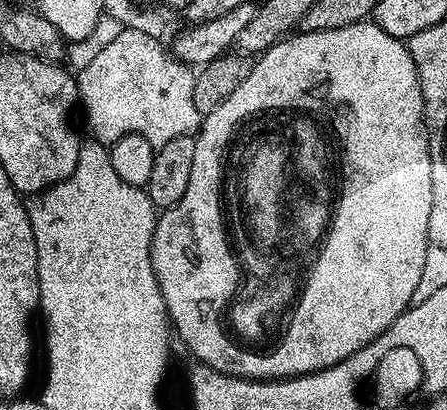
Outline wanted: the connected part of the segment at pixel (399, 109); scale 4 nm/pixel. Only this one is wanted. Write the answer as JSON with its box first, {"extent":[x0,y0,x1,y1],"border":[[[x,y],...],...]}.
{"extent":[151,20,431,380],"border":[[[372,20],[356,22],[343,28],[330,30],[306,30],[296,35],[297,42],[282,40],[276,42],[264,55],[256,59],[249,76],[267,76],[271,82],[279,82],[279,94],[283,102],[315,102],[315,94],[333,94],[335,102],[347,104],[350,114],[347,119],[345,143],[349,150],[347,159],[347,189],[344,202],[341,203],[341,214],[337,214],[337,226],[333,229],[333,238],[329,246],[325,246],[321,262],[317,262],[317,270],[233,270],[233,262],[229,262],[229,250],[225,250],[225,238],[221,238],[221,222],[217,222],[217,206],[201,206],[205,200],[205,180],[197,178],[197,182],[187,180],[187,192],[183,192],[183,200],[179,200],[172,208],[160,215],[159,224],[153,229],[153,247],[151,260],[153,271],[157,277],[159,288],[163,292],[165,311],[169,314],[172,329],[181,337],[181,342],[189,346],[196,361],[202,366],[210,366],[224,374],[236,378],[256,378],[258,380],[276,380],[279,378],[298,378],[301,374],[314,374],[316,370],[326,370],[329,366],[347,360],[359,348],[371,344],[371,340],[379,337],[399,315],[408,310],[415,287],[419,285],[419,275],[423,273],[423,259],[430,248],[429,221],[431,220],[431,152],[429,151],[429,135],[425,133],[425,109],[421,85],[415,64],[409,55],[408,45],[402,39],[383,32]]]}

